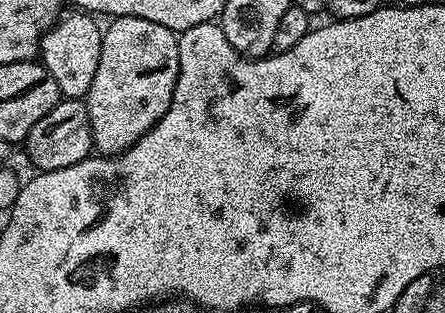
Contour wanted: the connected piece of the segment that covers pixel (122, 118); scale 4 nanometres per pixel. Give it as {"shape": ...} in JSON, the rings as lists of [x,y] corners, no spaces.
{"shape":[[[117,16],[109,28],[103,29],[102,56],[98,58],[98,70],[86,97],[88,117],[92,127],[92,142],[100,154],[119,154],[125,152],[138,138],[142,138],[159,122],[162,114],[172,101],[178,66],[178,36],[166,26],[158,26],[149,20],[133,16]]]}

